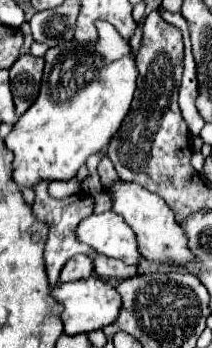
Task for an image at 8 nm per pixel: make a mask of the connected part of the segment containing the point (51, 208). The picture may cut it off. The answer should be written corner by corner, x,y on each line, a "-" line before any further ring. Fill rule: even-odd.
43,181
43,183
35,185
35,203
31,205
31,209
33,209
33,215
35,215
37,219
41,219
41,221
45,221
45,223
49,225
49,233
47,233
47,243
45,243
45,253
43,253
43,257
45,257
45,269
47,269
49,285
55,287
57,281
59,281
59,275
61,275
63,265
65,265
73,255
77,255
77,253
91,255
91,253
93,253
93,249
89,249
89,245
83,245
83,243
79,243
79,241
75,239
75,227
77,227
77,223
79,223
83,217
87,217
87,215
93,213
93,197
89,197
89,195
83,195
83,197
71,195
71,197
65,197
65,199
59,199
59,201
57,201
57,199
49,197
49,193
47,193
47,183

